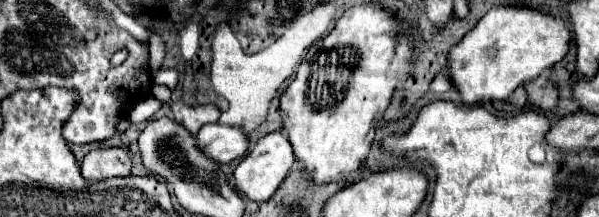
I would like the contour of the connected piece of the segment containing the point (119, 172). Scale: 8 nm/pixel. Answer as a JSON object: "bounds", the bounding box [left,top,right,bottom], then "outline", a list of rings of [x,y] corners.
{"bounds":[82,147,132,181],"outline":[[[122,147],[94,149],[82,161],[82,177],[88,181],[104,181],[130,175],[132,161]]]}

